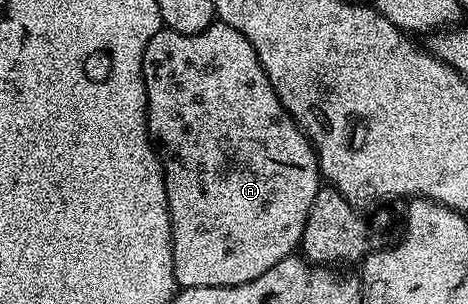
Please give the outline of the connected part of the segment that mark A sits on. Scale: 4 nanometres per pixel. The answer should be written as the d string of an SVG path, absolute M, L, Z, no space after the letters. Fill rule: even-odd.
M217 20L208 28L204 28L204 32L199 34L181 34L175 30L167 30L165 28L158 30L156 36L152 36L152 40L148 40L148 48L144 48L142 84L144 87L144 126L150 135L150 141L153 142L154 148L158 152L159 160L162 161L162 175L166 181L166 195L168 196L168 208L170 209L170 231L172 232L172 268L174 269L175 283L182 288L188 286L235 286L236 284L248 284L248 280L256 280L256 276L264 276L264 272L268 272L268 268L273 268L276 264L280 264L280 260L291 257L299 249L302 233L304 232L304 224L308 220L308 208L312 208L312 200L316 200L316 192L320 189L318 157L314 151L314 146L310 143L310 139L299 128L298 123L286 113L281 100L276 96L274 85L268 80L268 76L260 64L258 53L252 48L252 44L248 44L246 37L240 32L236 32L236 28L232 28L228 24Z

